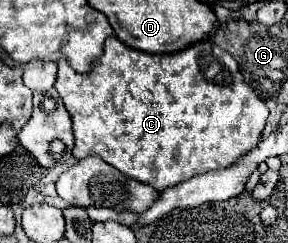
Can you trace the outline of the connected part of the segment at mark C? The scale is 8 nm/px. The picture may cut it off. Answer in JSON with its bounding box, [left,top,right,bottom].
[56,37,268,189]

